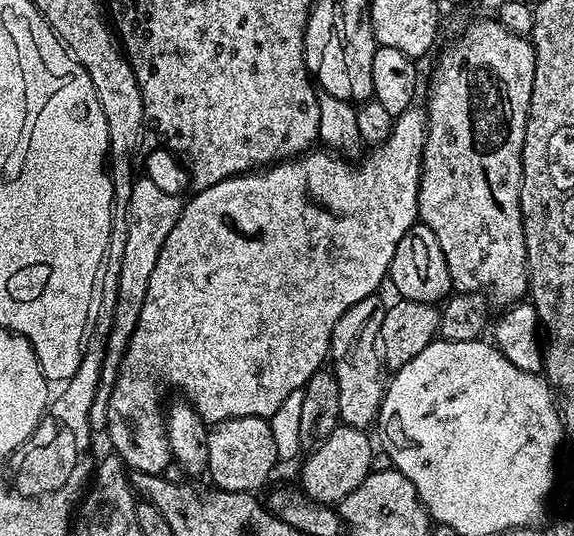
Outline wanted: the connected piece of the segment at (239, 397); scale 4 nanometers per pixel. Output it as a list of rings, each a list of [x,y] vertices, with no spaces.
[[[413,105],[409,109],[405,109],[400,115],[394,116],[395,127],[387,135],[382,143],[378,144],[367,156],[364,154],[356,167],[351,167],[346,158],[340,157],[335,153],[328,153],[323,149],[312,149],[294,159],[284,159],[282,163],[268,165],[262,169],[256,169],[250,173],[241,175],[231,175],[228,179],[221,180],[217,185],[205,187],[194,192],[195,196],[189,198],[183,204],[183,216],[177,221],[177,225],[173,225],[173,233],[169,233],[169,237],[165,241],[165,245],[161,249],[161,257],[157,257],[157,265],[153,265],[153,274],[149,277],[149,289],[145,293],[145,301],[141,305],[141,317],[135,326],[135,332],[131,335],[131,340],[127,342],[127,349],[123,352],[123,360],[117,369],[119,375],[115,379],[115,384],[111,387],[111,396],[105,399],[107,409],[107,417],[105,420],[105,428],[107,427],[107,435],[111,438],[114,454],[118,455],[132,472],[144,471],[145,473],[153,473],[154,475],[166,472],[167,466],[172,466],[173,460],[171,450],[169,449],[169,437],[167,436],[167,420],[165,418],[165,407],[163,403],[163,386],[168,383],[171,387],[176,387],[179,391],[191,395],[189,402],[191,406],[197,409],[197,413],[208,424],[214,425],[223,419],[237,418],[241,415],[252,415],[255,418],[263,418],[270,420],[273,413],[277,413],[277,409],[281,409],[281,405],[285,401],[285,397],[296,394],[309,381],[309,377],[313,377],[313,373],[317,373],[328,362],[329,352],[331,349],[331,334],[333,333],[333,325],[337,325],[337,321],[345,313],[345,309],[349,309],[353,305],[357,305],[357,301],[361,301],[365,297],[376,294],[380,289],[379,286],[385,283],[388,278],[391,262],[393,261],[393,253],[397,253],[397,241],[401,241],[401,237],[405,237],[405,233],[412,227],[419,218],[419,170],[423,167],[423,147],[427,144],[427,112],[422,106]]]

